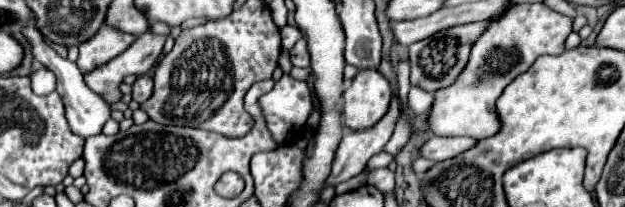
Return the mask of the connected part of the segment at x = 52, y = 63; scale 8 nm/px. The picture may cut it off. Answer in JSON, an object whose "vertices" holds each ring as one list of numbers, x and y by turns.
{"vertices":[[35,17,25,23,25,27,21,29,21,33,23,33,25,39,29,41,33,57,35,57,37,61,41,61,47,69,51,69,51,71,57,75,57,93,61,95,61,99,63,99,63,103,65,103,67,121,69,121,71,131,73,131,75,135,83,137,83,139,93,137,93,135,99,135,101,129,103,129,103,125,107,123,107,119,111,119,111,109,109,109,109,105,107,105,97,93,93,93,91,89,87,89,87,85,85,85,85,81,83,81,83,75,79,73,79,69,77,69,75,63,71,63,69,59,59,57,59,55,53,51,53,47,51,47,49,43,45,43,43,35,39,33,39,29,37,29,37,25,35,25]]}

